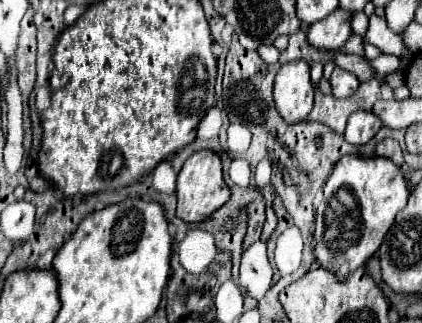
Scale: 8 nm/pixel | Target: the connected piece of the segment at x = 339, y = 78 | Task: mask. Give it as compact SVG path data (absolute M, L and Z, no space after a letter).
M335 68L331 74L331 86L333 86L333 94L337 98L347 98L357 90L359 80L355 78L355 74L341 70L341 68Z

